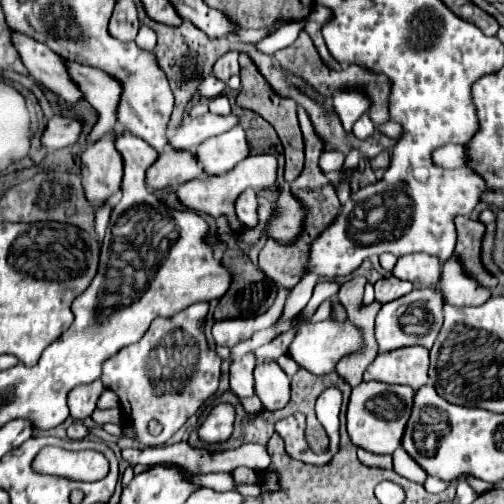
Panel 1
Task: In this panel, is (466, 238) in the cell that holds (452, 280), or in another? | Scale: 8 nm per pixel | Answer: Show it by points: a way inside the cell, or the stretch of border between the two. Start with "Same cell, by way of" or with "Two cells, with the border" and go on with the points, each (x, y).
Two cells, with the border (454, 253), (458, 253), (464, 267), (472, 274), (472, 277), (478, 280), (478, 283), (493, 291)

